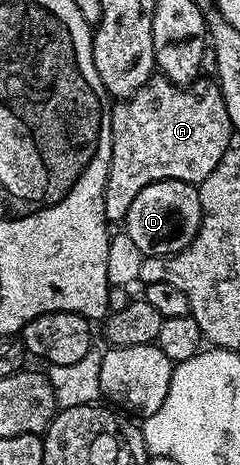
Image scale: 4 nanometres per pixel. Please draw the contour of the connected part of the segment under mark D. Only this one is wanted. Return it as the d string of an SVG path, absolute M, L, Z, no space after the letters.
M169 178L148 184L148 188L140 188L136 200L132 200L132 208L128 208L126 213L124 233L132 236L142 255L169 258L172 254L188 249L192 240L196 240L201 223L202 209L198 186Z

